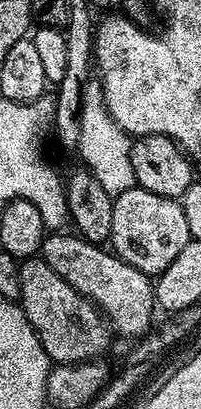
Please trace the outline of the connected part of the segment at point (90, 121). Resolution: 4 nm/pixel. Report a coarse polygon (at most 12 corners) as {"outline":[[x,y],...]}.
{"outline":[[86,86],[77,151],[117,196],[135,186],[133,139]]}

